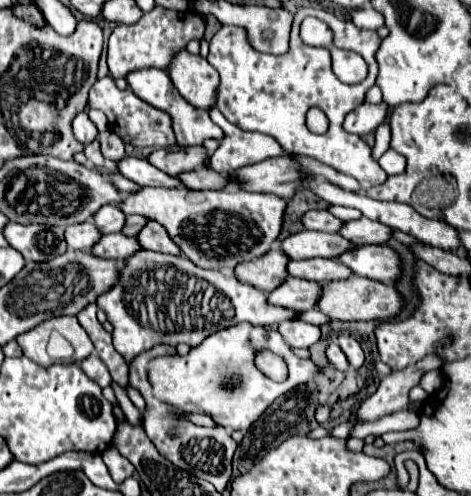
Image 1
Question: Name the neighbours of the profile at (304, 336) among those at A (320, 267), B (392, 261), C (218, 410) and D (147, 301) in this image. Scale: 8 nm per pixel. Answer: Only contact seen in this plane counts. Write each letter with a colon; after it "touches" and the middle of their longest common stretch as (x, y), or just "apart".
A: apart
B: apart
C: touches (282, 337)
D: touches (284, 320)

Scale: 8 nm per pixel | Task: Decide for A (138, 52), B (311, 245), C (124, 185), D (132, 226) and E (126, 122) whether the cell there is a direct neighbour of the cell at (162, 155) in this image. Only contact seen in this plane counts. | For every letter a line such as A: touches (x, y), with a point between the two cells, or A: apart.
A: apart
B: apart
C: apart
D: apart
E: touches (165, 146)

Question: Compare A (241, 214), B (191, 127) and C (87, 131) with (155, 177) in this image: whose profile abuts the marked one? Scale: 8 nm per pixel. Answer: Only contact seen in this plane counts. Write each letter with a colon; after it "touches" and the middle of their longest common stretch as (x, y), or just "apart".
A: touches (159, 186)
B: apart
C: apart

